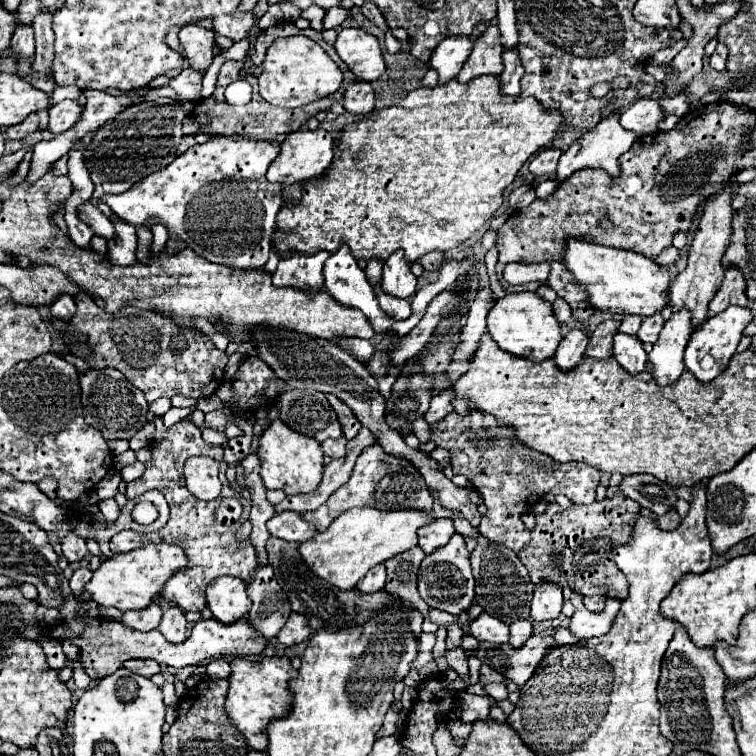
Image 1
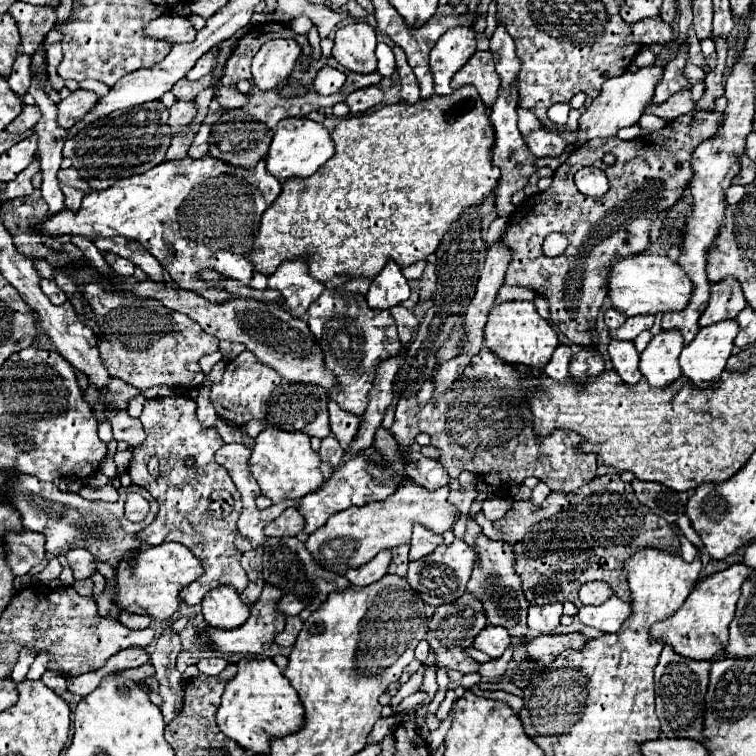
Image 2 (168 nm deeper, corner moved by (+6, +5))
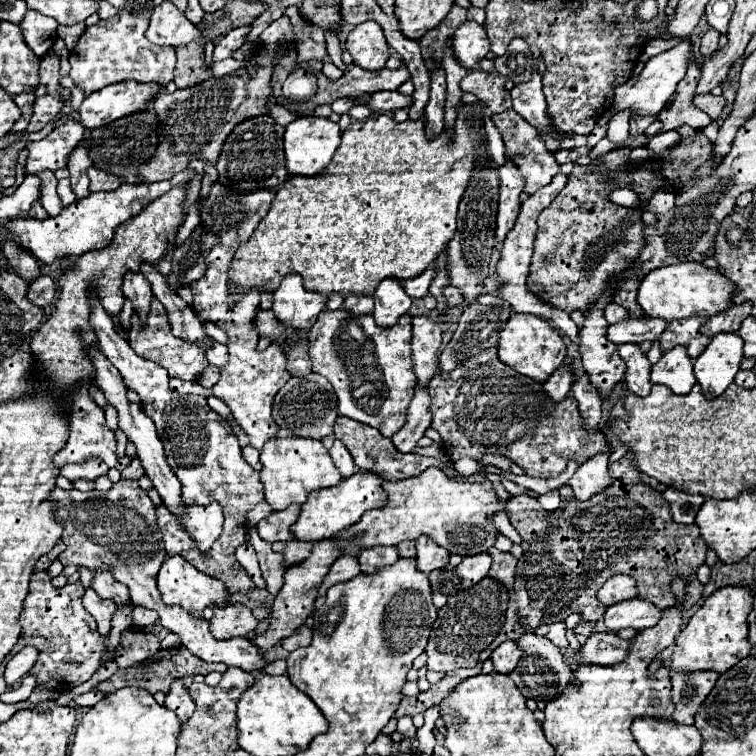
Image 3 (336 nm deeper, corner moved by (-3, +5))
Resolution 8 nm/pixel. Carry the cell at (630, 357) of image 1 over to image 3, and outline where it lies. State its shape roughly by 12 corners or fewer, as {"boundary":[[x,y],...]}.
{"boundary":[[636,343],[618,347],[628,365],[624,381],[640,397],[650,393],[652,363]]}

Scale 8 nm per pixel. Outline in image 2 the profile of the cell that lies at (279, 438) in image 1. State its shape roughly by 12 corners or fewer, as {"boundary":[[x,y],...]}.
{"boundary":[[267,427],[249,471],[273,503],[317,491],[321,459],[303,433]]}

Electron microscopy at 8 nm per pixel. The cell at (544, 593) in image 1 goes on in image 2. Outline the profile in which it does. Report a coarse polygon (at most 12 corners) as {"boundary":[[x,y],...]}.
{"boundary":[[531,605],[527,625],[537,635],[553,635],[563,605]]}

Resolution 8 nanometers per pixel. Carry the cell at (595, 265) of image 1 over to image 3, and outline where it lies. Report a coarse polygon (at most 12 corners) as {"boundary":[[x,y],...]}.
{"boundary":[[684,261],[650,271],[638,305],[666,321],[714,315],[734,287]]}

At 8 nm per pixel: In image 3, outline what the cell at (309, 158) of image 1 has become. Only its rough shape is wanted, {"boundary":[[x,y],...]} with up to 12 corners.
{"boundary":[[298,117],[286,127],[290,175],[322,173],[340,145],[338,123]]}

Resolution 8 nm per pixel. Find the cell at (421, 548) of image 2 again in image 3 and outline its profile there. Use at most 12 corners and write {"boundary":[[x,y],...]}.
{"boundary":[[422,535],[416,561],[422,573],[448,565],[448,551]]}

